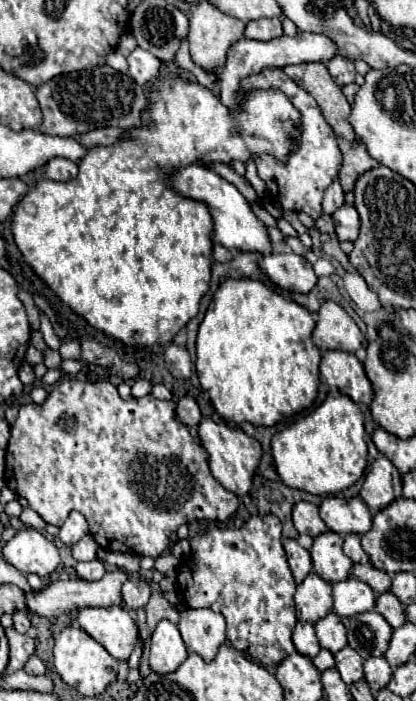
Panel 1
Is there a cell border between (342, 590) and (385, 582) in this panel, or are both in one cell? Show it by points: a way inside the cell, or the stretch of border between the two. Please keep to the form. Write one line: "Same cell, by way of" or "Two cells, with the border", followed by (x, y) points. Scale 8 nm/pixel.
Two cells, with the border (350, 576), (356, 577), (357, 579), (360, 579), (361, 581), (367, 583), (367, 585), (369, 585), (369, 587), (373, 589), (374, 594), (377, 595)

